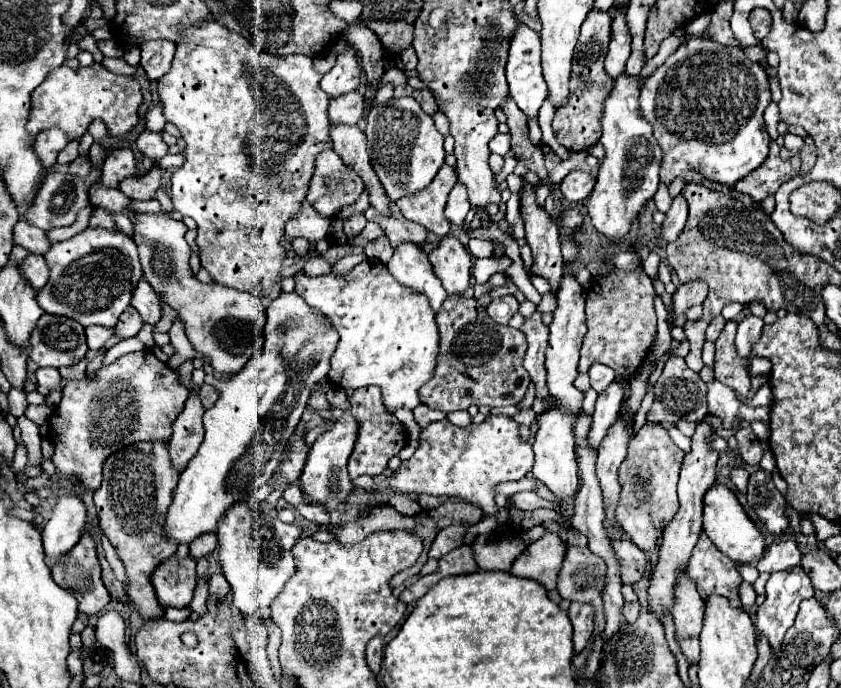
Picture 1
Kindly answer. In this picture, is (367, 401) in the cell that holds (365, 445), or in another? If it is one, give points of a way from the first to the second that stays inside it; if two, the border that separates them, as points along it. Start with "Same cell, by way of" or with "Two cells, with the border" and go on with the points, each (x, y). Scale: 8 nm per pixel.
Same cell, by way of (377, 432)

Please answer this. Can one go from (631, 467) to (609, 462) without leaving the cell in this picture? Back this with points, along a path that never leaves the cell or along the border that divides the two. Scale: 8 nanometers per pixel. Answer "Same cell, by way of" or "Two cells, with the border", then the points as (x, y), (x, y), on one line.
Two cells, with the border (627, 538), (627, 533), (623, 530), (617, 518), (617, 508), (621, 493), (618, 469), (626, 458), (631, 436)

